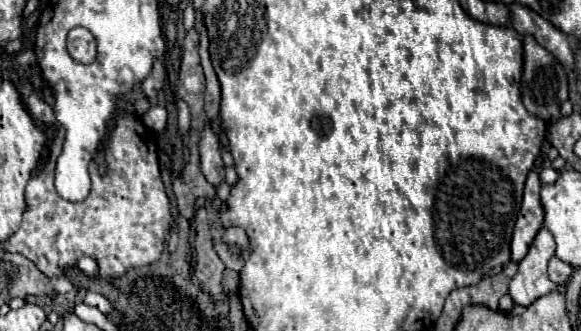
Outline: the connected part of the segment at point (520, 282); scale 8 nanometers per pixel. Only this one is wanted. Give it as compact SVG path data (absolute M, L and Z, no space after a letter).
M543 226L537 232L527 256L519 262L517 274L509 284L509 294L515 300L515 304L529 306L537 298L557 288L547 278L547 262L551 256L555 256L555 240L553 234Z

